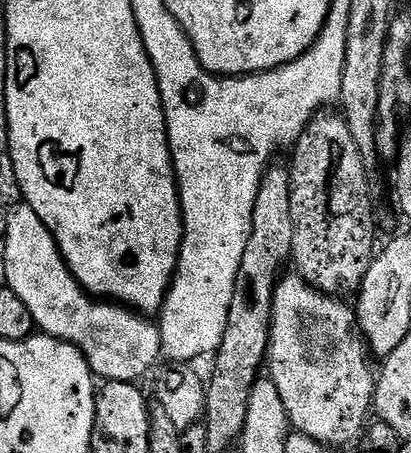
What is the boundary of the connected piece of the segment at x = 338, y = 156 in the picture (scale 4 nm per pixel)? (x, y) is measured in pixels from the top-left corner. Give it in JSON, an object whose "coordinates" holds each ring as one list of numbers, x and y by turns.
{"coordinates":[[336,111,317,113,291,150,290,219,294,219,295,272,319,293,340,297,359,290,378,244,366,163,346,119,332,112]]}

